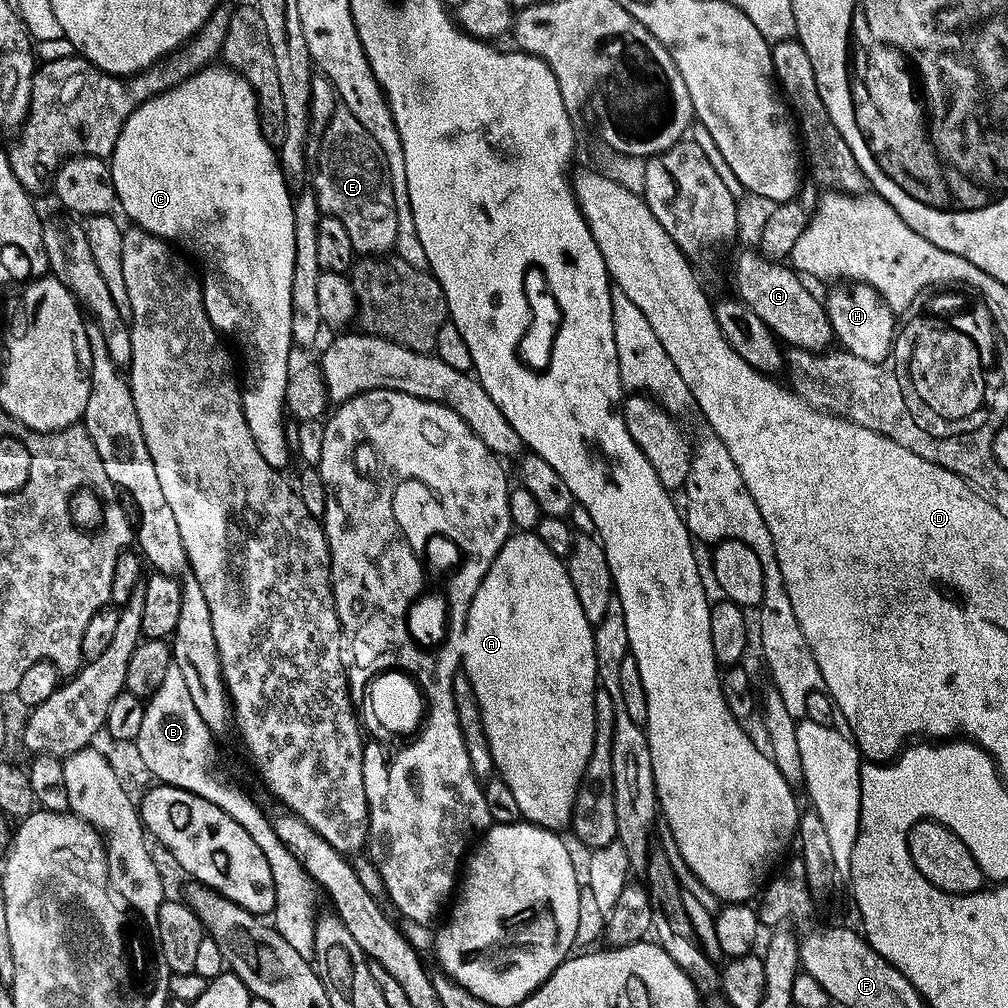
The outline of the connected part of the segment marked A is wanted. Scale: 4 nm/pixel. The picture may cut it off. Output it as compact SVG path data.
M517 531L498 550L490 570L482 578L474 598L470 602L470 610L464 627L464 651L462 653L462 671L470 678L470 686L474 686L474 698L478 702L478 710L482 714L482 726L486 730L486 738L492 755L492 767L499 779L510 786L518 801L518 810L527 823L536 824L540 828L564 830L572 819L572 808L576 805L576 797L582 788L584 771L594 754L594 738L596 737L596 715L594 714L594 698L598 681L596 679L596 659L594 658L593 624L586 618L582 610L582 602L578 602L578 594L574 594L574 586L570 582L570 574L565 561L542 542L535 532Z

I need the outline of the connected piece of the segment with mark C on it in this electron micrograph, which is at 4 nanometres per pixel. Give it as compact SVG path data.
M209 66L203 68L201 72L196 72L186 82L182 82L158 96L150 97L142 106L138 106L128 116L128 121L122 126L120 137L116 143L116 149L112 151L110 157L110 167L112 170L112 181L116 187L116 198L119 211L124 211L129 216L131 223L167 242L174 240L188 240L192 247L192 252L204 263L202 276L204 289L204 309L210 318L210 322L221 334L227 332L244 332L248 328L248 323L252 320L252 312L260 312L260 332L256 332L248 340L248 345L244 348L244 356L248 359L248 377L242 380L242 399L244 401L244 417L246 426L250 426L250 434L258 446L258 454L270 462L270 466L277 470L284 470L288 464L288 452L290 456L290 440L284 437L284 416L286 417L286 405L284 395L288 385L288 373L290 363L288 359L294 351L294 343L291 336L291 279L294 276L294 196L289 185L284 183L284 175L280 169L278 152L273 145L266 142L266 138L260 129L260 114L256 110L256 95L254 90L246 82L244 76L232 71L227 66Z

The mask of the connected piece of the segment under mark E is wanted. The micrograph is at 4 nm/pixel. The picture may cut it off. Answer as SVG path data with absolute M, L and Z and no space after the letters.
M323 78L312 81L310 135L306 147L309 151L306 176L312 179L310 191L316 196L323 215L336 216L346 226L353 253L361 257L391 253L396 247L398 216L384 155L362 122L330 94L330 85Z

